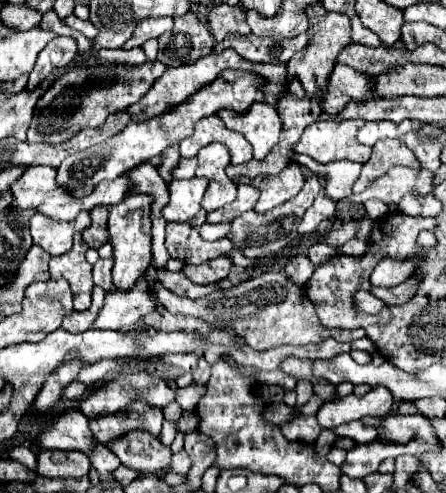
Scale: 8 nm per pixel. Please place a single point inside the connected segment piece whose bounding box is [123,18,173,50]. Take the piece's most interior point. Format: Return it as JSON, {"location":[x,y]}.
{"location":[150,27]}

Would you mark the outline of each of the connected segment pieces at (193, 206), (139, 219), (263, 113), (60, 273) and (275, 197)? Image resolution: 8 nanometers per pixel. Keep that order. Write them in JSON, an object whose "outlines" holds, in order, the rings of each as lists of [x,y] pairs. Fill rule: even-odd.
{"outlines":[[[[207,178],[173,180],[169,184],[171,200],[163,208],[167,222],[189,222],[201,210],[201,198],[207,190]]],[[[129,194],[123,198],[123,202],[111,206],[109,216],[109,234],[113,244],[113,286],[117,290],[131,290],[135,282],[147,272],[147,268],[153,264],[151,254],[151,196],[145,194]]],[[[259,100],[247,112],[219,110],[219,118],[233,132],[243,134],[253,146],[253,158],[263,160],[277,144],[281,132],[281,118],[273,102]]],[[[85,246],[81,250],[69,250],[67,254],[55,256],[49,262],[51,278],[65,278],[73,288],[73,304],[75,310],[83,312],[91,306],[91,290],[93,290],[93,278],[91,278],[91,264],[85,260]]],[[[291,162],[285,170],[281,170],[277,176],[263,176],[263,178],[235,178],[235,184],[249,184],[255,186],[261,196],[255,206],[255,212],[265,214],[267,210],[291,200],[299,194],[303,188],[303,174],[301,166],[297,162]]]]}

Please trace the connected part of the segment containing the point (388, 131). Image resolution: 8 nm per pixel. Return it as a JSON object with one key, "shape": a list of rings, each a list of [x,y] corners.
{"shape":[[[403,120],[401,124],[395,124],[391,121],[370,121],[359,128],[357,132],[357,138],[359,142],[363,144],[369,144],[373,146],[377,140],[383,140],[383,138],[401,138],[403,134],[415,130],[415,122],[411,120]]]}

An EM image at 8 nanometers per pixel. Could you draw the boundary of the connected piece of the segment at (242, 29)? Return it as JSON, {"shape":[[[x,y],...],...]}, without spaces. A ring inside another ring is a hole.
{"shape":[[[219,4],[211,8],[211,12],[207,14],[207,22],[215,42],[221,42],[225,34],[239,34],[239,36],[251,34],[243,14],[245,12],[239,6],[229,6],[229,4]]]}

